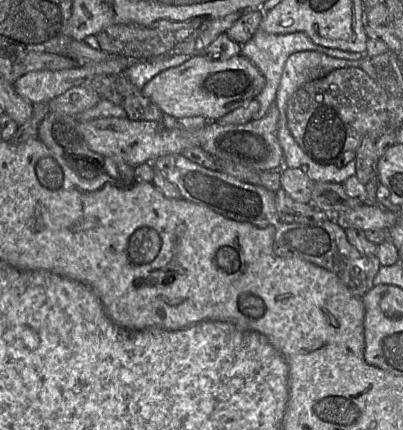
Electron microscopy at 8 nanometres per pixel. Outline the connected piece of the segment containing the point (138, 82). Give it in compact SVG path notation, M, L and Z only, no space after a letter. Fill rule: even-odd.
M177 54L159 61L133 61L123 73L135 86L143 90L154 77L168 69L182 65L192 57L191 55Z

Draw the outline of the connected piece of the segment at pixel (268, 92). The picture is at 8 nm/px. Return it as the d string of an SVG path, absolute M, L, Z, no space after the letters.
M258 30L256 34L242 46L241 52L243 56L248 58L259 69L266 81L263 90L255 97L255 99L259 102L260 107L258 112L253 116L252 120L261 119L267 113L270 106L276 103L276 93L280 84L285 62L292 54L302 51L318 51L334 58L347 60L360 60L364 55L366 55L359 52L350 52L319 46L313 43L303 32L275 35Z

